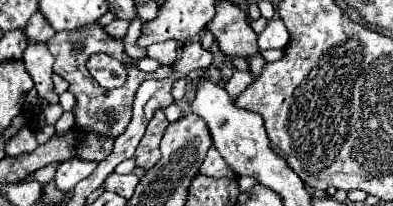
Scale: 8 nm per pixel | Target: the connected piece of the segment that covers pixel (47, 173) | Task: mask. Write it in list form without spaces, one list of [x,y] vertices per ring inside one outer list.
[[[50,163],[50,165],[46,165],[46,167],[42,167],[42,169],[38,169],[38,171],[36,171],[36,173],[38,173],[38,177],[30,175],[30,179],[36,179],[40,185],[46,185],[46,181],[50,181],[50,179],[54,177],[54,173],[56,173],[58,165],[60,165],[60,163]]]

